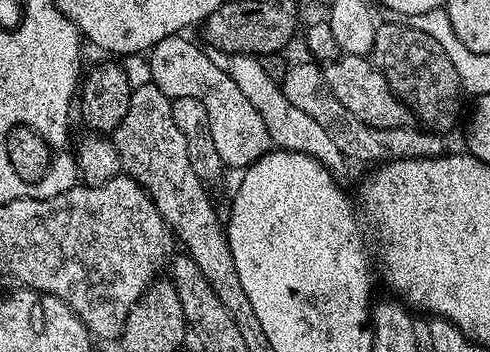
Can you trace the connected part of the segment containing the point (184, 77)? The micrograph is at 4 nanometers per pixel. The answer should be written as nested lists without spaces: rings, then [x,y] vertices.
[[[182,34],[169,36],[150,49],[149,79],[171,100],[196,98],[196,102],[204,102],[216,154],[220,154],[227,169],[245,170],[255,164],[265,152],[271,151],[268,126],[264,126],[264,118],[256,114],[256,106],[252,106],[252,102],[244,98],[240,86],[232,82],[229,71],[223,65],[221,68],[209,51],[201,52],[192,41],[185,40],[186,38]]]

